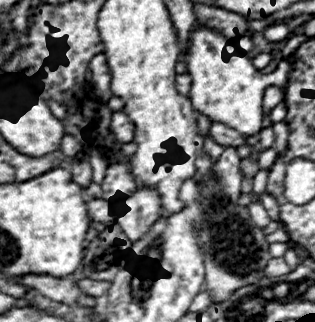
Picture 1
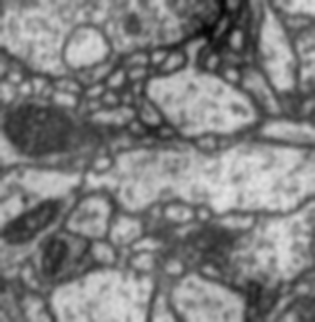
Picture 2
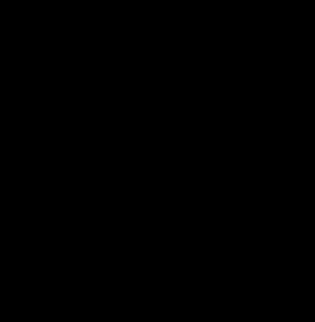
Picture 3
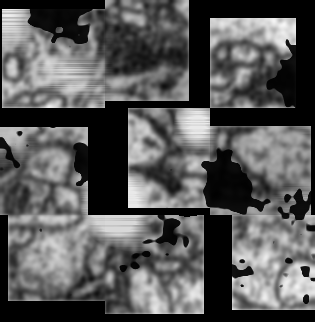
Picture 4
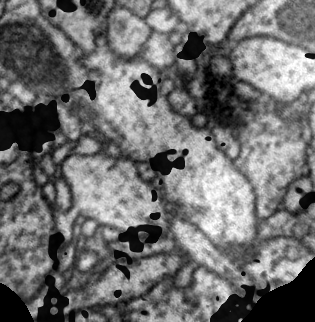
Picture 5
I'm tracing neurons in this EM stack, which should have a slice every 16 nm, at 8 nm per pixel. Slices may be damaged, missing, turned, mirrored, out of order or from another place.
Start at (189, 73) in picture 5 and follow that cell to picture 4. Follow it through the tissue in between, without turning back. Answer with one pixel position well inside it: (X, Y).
(223, 78)

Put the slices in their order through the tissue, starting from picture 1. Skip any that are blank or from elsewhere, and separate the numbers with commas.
1, 2, 5, 4

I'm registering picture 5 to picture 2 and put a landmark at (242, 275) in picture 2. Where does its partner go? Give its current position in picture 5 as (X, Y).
(270, 111)

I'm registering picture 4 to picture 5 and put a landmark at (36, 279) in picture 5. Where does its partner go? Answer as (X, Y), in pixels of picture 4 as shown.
(97, 31)

